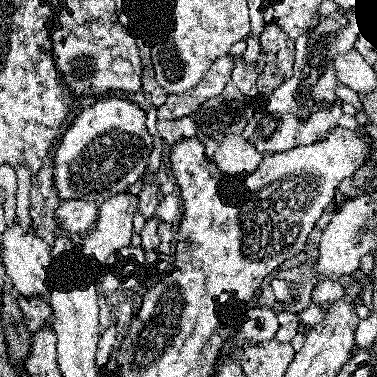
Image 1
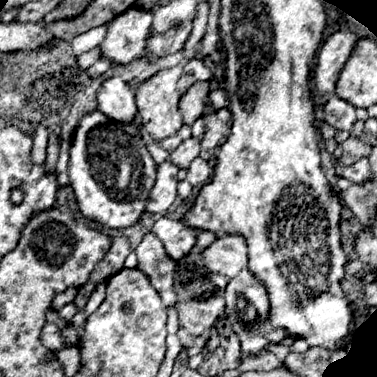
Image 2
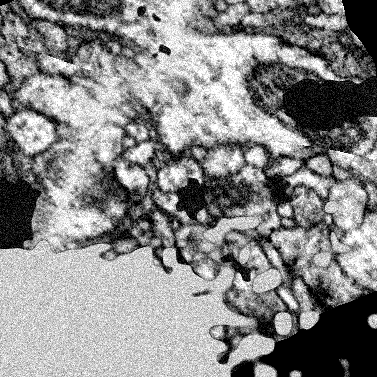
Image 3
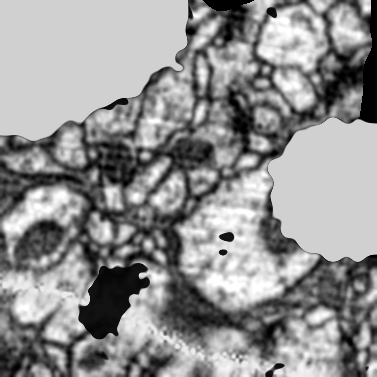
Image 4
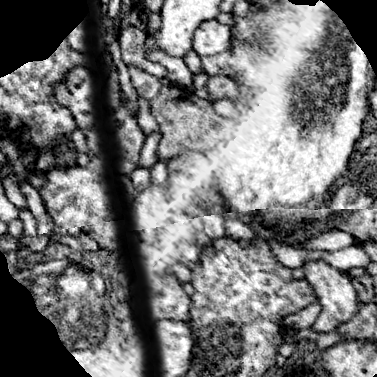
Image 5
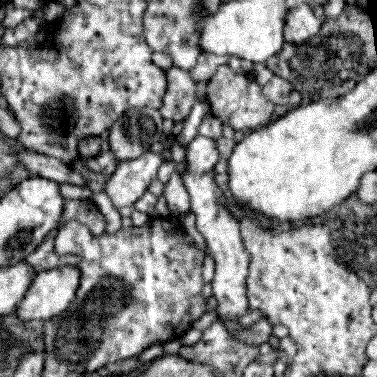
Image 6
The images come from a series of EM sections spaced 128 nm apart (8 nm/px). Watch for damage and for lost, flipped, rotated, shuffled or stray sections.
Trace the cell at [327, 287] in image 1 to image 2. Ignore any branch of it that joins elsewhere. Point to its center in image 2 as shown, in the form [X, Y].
[360, 171]

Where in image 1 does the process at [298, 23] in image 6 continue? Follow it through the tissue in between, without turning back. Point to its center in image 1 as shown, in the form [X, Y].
[350, 69]

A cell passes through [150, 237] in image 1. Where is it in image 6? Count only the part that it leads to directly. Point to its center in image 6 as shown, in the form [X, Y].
[48, 167]

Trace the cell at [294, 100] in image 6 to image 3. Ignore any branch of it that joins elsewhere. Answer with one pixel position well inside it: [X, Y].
[308, 208]

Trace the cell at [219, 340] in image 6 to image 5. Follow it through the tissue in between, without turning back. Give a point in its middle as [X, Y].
[365, 325]

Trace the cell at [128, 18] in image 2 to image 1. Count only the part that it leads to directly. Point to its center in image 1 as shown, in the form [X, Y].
[27, 259]

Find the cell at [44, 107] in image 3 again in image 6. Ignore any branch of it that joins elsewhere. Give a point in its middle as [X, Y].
[52, 291]

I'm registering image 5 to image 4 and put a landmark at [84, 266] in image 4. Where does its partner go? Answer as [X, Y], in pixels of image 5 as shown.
[173, 285]

